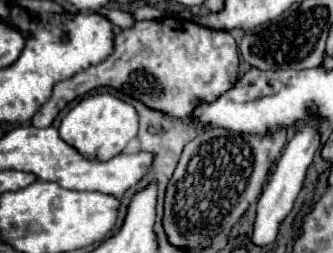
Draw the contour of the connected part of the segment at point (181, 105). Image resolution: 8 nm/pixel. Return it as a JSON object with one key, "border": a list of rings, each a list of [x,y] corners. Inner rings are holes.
{"border":[[[163,18],[163,20],[143,20],[135,26],[117,32],[113,54],[87,70],[75,74],[69,80],[59,82],[53,88],[49,102],[33,116],[31,124],[35,128],[51,126],[53,118],[69,102],[85,96],[93,88],[113,86],[125,94],[145,102],[149,108],[163,110],[179,120],[187,120],[199,102],[215,100],[227,92],[239,76],[239,54],[233,36],[227,30],[213,30],[199,26],[191,20]]]}

